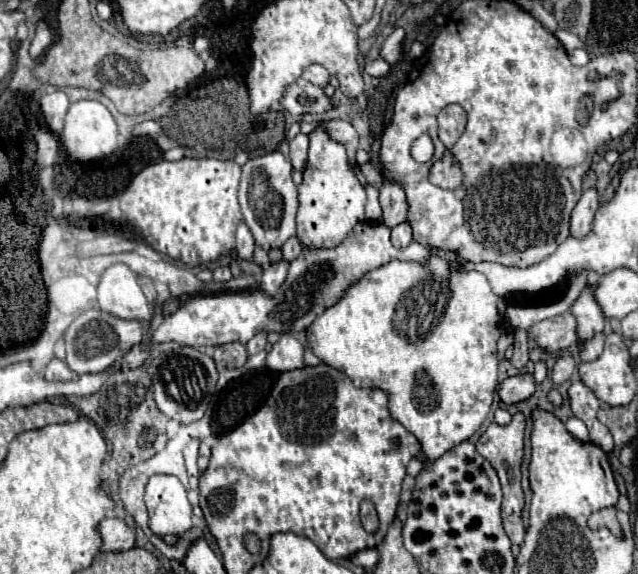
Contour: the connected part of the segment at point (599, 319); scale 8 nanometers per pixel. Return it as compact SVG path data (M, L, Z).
M587 285L579 299L573 305L573 315L577 317L579 323L579 339L589 339L593 337L597 331L603 331L605 327L605 315L599 307L599 303L595 303L595 287Z

